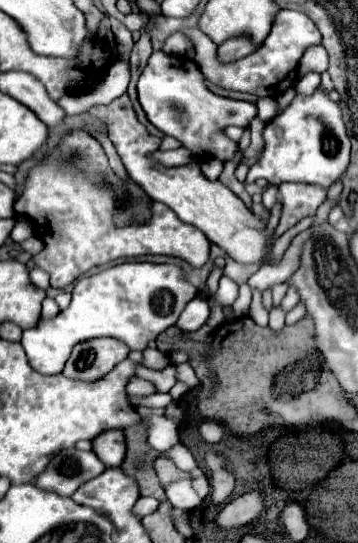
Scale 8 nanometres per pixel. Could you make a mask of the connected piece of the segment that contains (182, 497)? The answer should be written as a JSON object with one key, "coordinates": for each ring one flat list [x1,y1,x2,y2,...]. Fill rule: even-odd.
{"coordinates":[[180,478,180,480,172,482,170,486,164,488,164,492,166,492,168,500,172,500,172,506,182,508,182,510,192,510,202,502,202,498,192,490,188,478]]}

